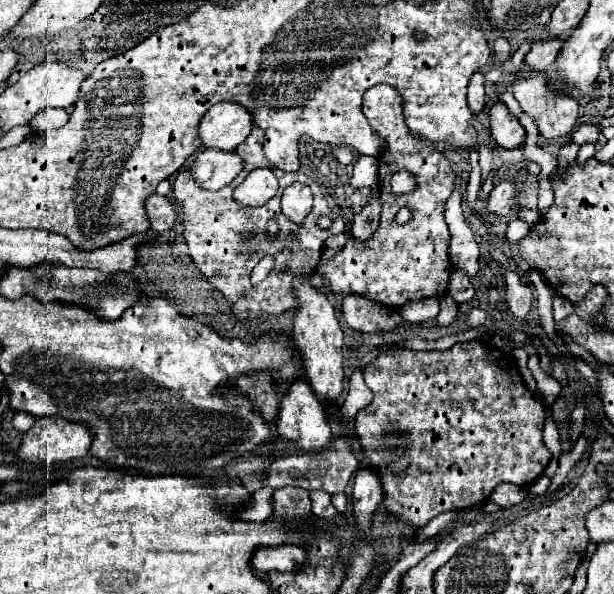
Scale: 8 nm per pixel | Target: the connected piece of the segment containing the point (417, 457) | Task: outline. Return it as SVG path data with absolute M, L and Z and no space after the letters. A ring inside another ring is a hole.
M466 341L466 343L456 343L454 347L446 351L386 351L378 359L374 359L370 365L366 365L364 381L372 389L374 401L368 407L360 409L356 415L356 437L362 449L362 459L358 463L358 469L372 469L380 477L386 511L396 515L400 521L404 521L410 527L424 527L430 519L446 511L464 511L472 507L482 507L490 499L490 493L494 491L494 487L500 483L528 487L544 473L544 469L548 467L552 459L552 453L548 451L542 439L544 421L546 421L544 407L540 399L528 391L514 355L504 349L498 349L488 343Z

